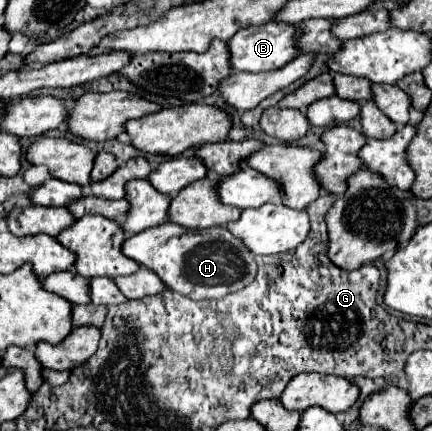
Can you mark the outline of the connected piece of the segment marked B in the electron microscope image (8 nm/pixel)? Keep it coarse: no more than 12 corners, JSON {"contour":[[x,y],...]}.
{"contour":[[267,21],[229,41],[231,65],[279,69],[299,55],[301,27]]}

